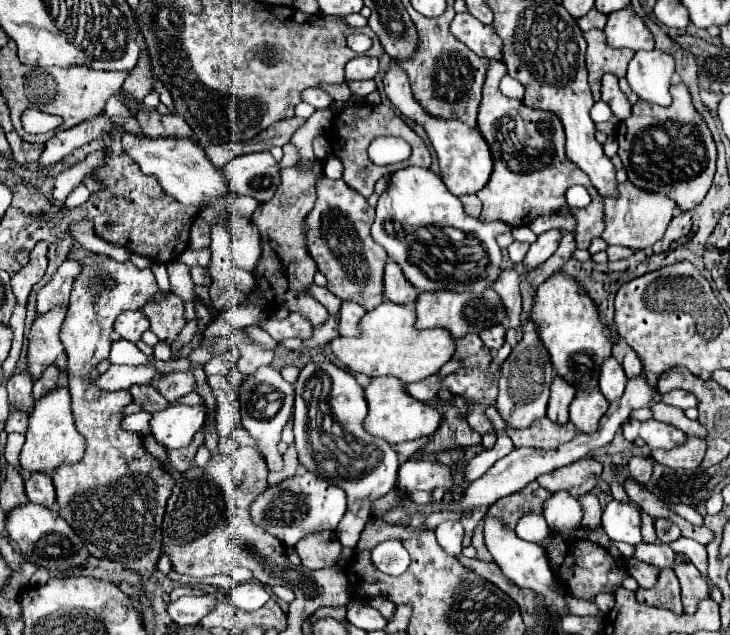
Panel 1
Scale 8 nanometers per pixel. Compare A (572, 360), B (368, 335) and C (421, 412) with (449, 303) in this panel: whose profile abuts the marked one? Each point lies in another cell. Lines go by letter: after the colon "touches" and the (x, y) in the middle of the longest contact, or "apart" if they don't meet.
A: apart
B: touches (429, 328)
C: apart

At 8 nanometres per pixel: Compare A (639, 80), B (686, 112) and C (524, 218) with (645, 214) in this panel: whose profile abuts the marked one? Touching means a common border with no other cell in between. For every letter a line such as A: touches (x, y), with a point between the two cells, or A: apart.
A: apart
B: touches (652, 192)
C: touches (603, 216)

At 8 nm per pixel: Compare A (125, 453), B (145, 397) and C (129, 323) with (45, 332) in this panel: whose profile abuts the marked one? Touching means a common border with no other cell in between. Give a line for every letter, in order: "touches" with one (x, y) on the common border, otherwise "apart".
A: touches (60, 330)
B: apart
C: apart

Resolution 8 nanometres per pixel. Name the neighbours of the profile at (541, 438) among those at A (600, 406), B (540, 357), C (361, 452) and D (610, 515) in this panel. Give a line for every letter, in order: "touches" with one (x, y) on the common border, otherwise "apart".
A: touches (574, 426)
B: touches (526, 428)
C: apart
D: apart

